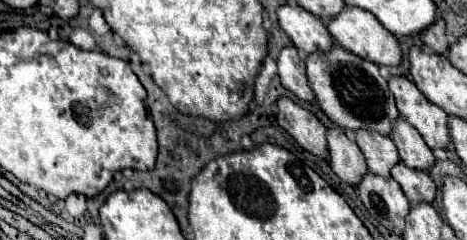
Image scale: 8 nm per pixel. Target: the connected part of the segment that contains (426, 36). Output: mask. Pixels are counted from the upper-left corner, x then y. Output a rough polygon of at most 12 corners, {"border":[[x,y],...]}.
{"border":[[444,18],[420,32],[430,50],[444,54],[450,46],[444,34]]}

